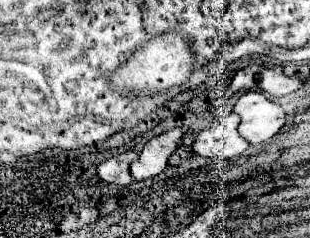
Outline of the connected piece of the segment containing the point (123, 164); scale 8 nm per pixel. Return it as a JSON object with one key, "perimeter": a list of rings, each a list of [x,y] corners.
{"perimeter":[[[126,151],[126,153],[120,153],[120,155],[114,155],[110,159],[106,159],[104,163],[98,165],[98,177],[108,181],[108,183],[116,183],[116,185],[128,185],[132,183],[132,177],[130,177],[130,163],[138,157],[136,151]]]}

